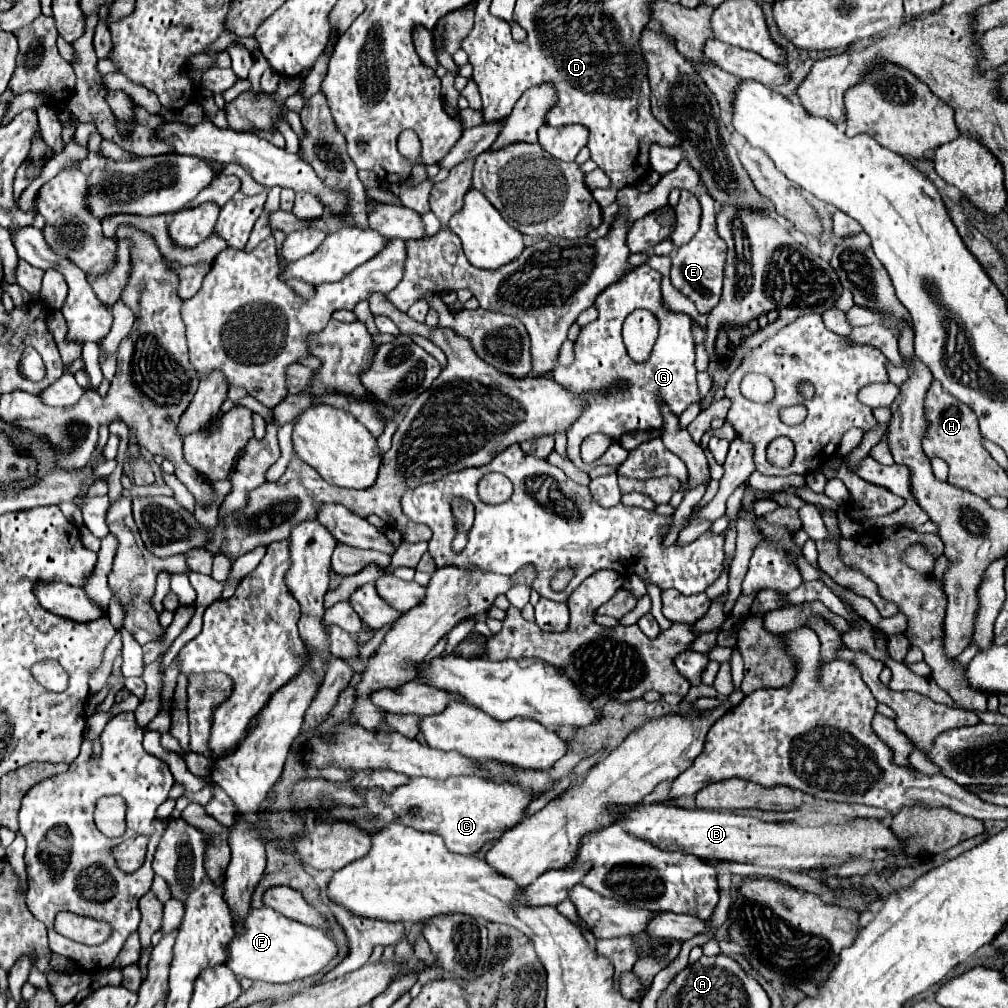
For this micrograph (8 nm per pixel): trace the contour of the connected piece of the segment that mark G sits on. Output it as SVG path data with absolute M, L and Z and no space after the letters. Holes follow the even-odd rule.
M639 266L637 270L623 276L619 282L611 284L597 296L599 318L585 328L581 328L579 338L575 340L575 358L573 364L558 364L552 378L569 388L571 392L591 390L592 397L581 416L571 425L566 433L569 460L583 472L589 473L597 464L619 466L627 458L627 450L621 446L621 436L629 432L661 429L663 417L659 412L659 401L665 402L671 412L680 415L692 403L697 403L697 369L695 367L695 344L691 338L691 316L685 312L671 312L663 308L661 300L661 274L649 266ZM645 308L655 314L659 320L659 336L653 344L649 360L635 362L623 344L621 326L625 318L637 310ZM616 381L622 384L623 393L615 393ZM599 392L602 392L599 395ZM590 433L609 436L613 442L607 452L595 460L595 464L585 464L581 459L580 446Z

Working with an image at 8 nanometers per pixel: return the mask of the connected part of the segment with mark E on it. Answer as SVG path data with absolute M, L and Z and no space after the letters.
M705 188L699 192L699 202L701 202L701 228L699 232L691 238L689 244L677 248L677 254L673 258L671 266L671 284L693 304L701 314L709 314L721 298L721 286L723 286L723 270L725 270L725 242L717 234L717 208L715 200L707 196Z

